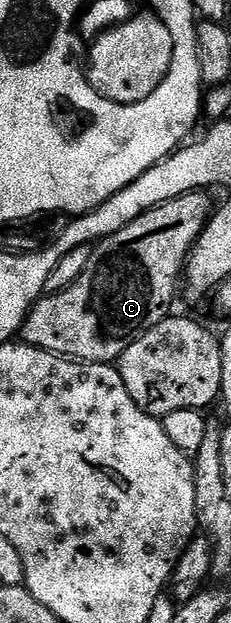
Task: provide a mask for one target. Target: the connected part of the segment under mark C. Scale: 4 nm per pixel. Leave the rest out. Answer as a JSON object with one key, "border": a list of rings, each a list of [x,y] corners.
{"border":[[[193,192],[166,204],[158,204],[158,208],[150,208],[150,212],[138,216],[134,224],[122,228],[122,232],[114,232],[114,236],[95,243],[86,268],[82,268],[82,276],[78,276],[70,288],[42,296],[34,303],[19,332],[24,345],[77,362],[112,364],[120,359],[122,352],[126,352],[126,348],[130,348],[138,336],[169,317],[171,310],[168,309],[176,298],[176,285],[179,282],[181,285],[192,245],[214,213],[214,205],[208,196],[204,192]]]}

